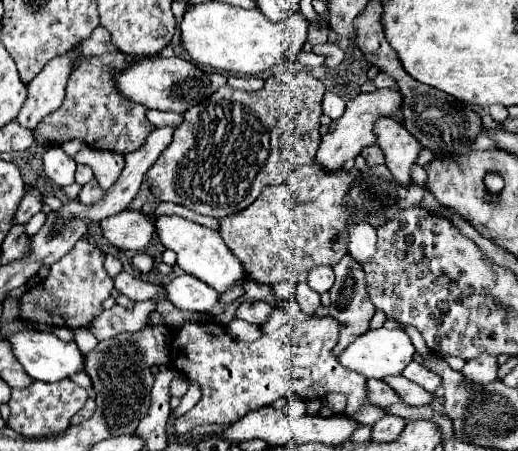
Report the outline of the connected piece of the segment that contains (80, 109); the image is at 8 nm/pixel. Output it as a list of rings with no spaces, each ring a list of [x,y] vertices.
[[[97,27],[93,35],[79,45],[83,57],[67,83],[65,101],[55,113],[47,115],[39,123],[39,127],[35,127],[35,141],[51,147],[63,145],[71,139],[79,139],[93,149],[109,149],[123,155],[139,149],[145,143],[147,135],[155,129],[155,125],[147,119],[149,109],[145,109],[143,105],[133,105],[133,101],[125,101],[125,97],[121,97],[121,93],[113,89],[111,73],[113,69],[125,69],[125,65],[141,61],[141,57],[129,57],[121,53],[121,49],[115,49],[107,29],[103,27]]]

